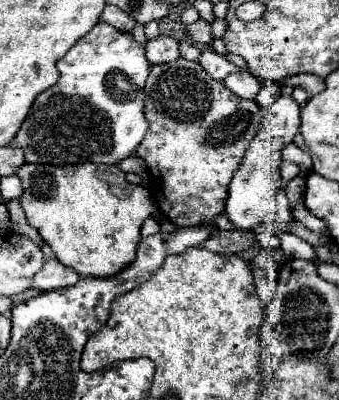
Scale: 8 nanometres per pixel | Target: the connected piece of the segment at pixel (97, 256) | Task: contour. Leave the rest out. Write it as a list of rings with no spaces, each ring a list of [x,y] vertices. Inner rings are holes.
[[[23,164],[17,170],[17,178],[23,184],[19,202],[27,214],[27,222],[37,228],[43,242],[49,242],[59,262],[73,268],[81,276],[113,276],[123,270],[135,258],[143,220],[157,212],[151,192],[139,184],[127,182],[125,174],[117,166],[109,164]]]

